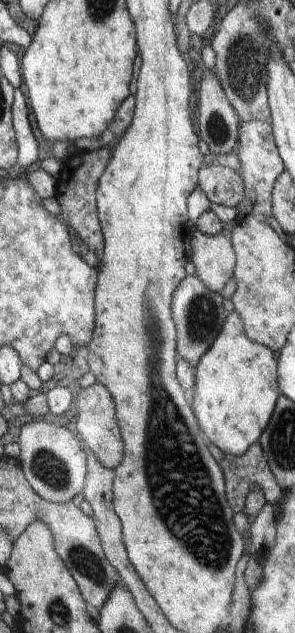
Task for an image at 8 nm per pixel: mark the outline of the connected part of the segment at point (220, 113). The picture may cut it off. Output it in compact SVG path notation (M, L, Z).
M200 66L202 80L200 82L200 94L198 94L198 130L200 139L208 144L212 154L230 154L232 148L238 144L239 128L242 120L238 113L226 98L214 70L208 70Z

